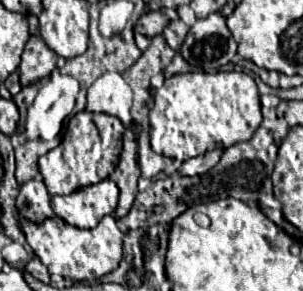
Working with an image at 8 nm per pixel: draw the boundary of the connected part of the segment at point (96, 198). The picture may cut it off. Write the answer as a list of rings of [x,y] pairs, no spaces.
[[[107,178],[67,196],[53,196],[51,206],[67,224],[77,228],[95,228],[103,216],[115,212],[117,200],[119,188]]]

